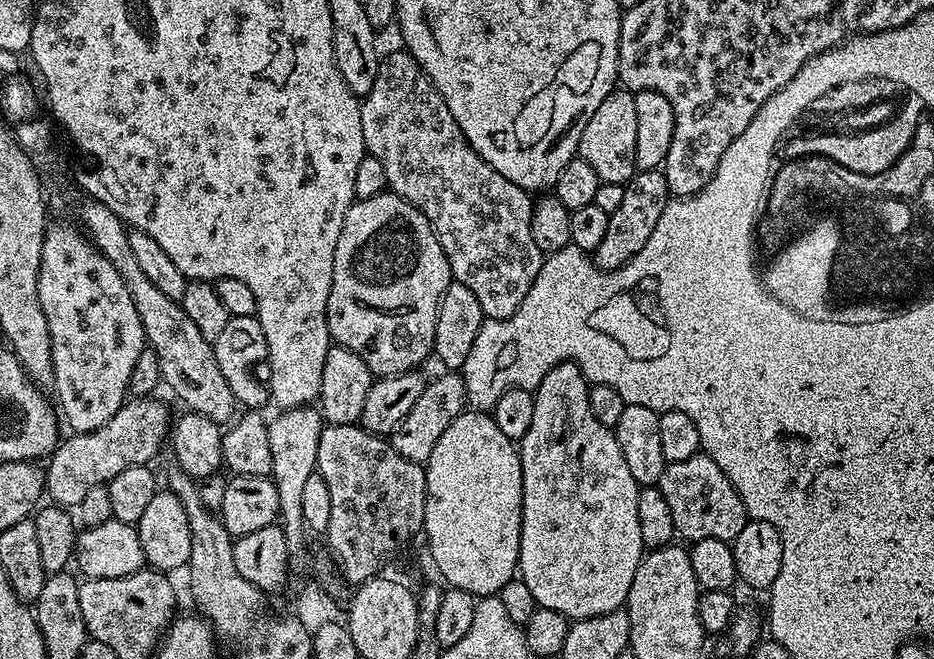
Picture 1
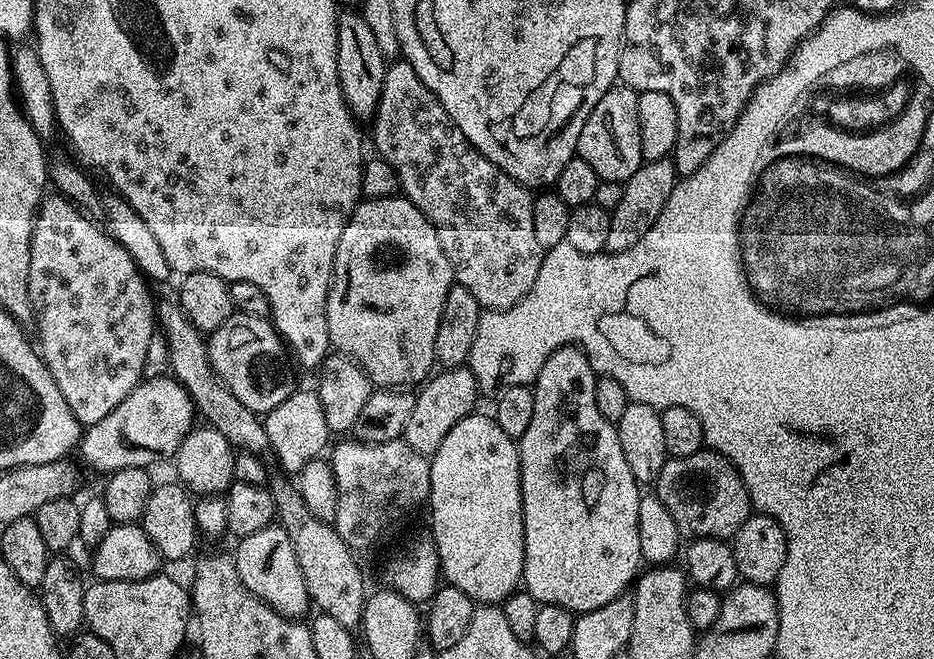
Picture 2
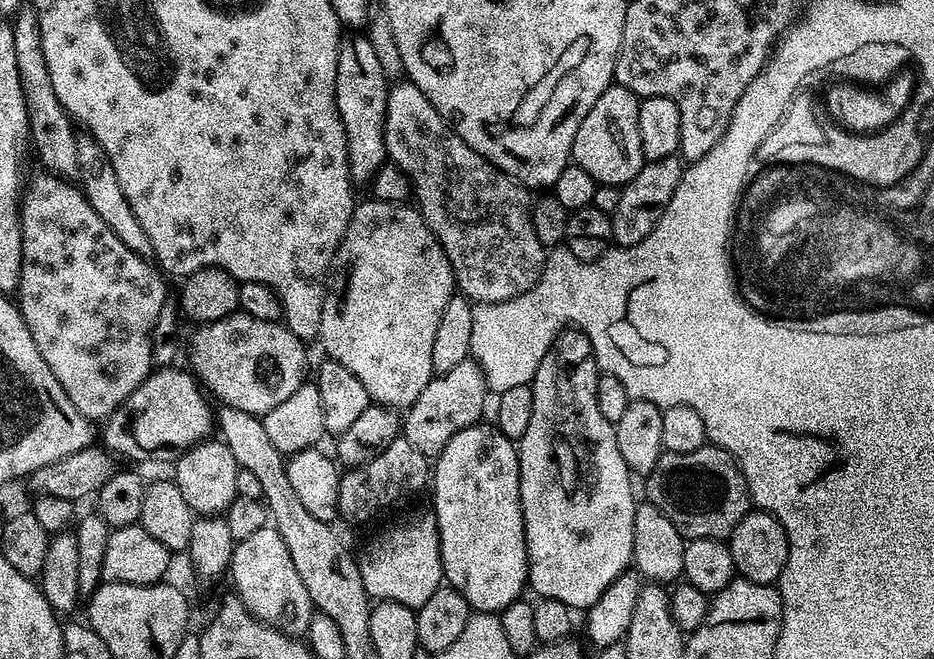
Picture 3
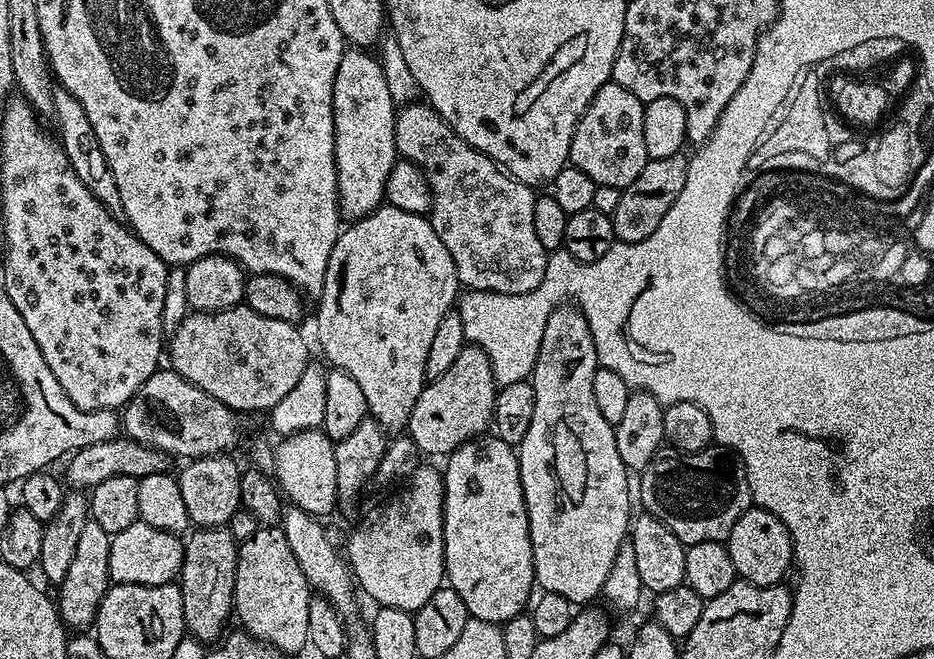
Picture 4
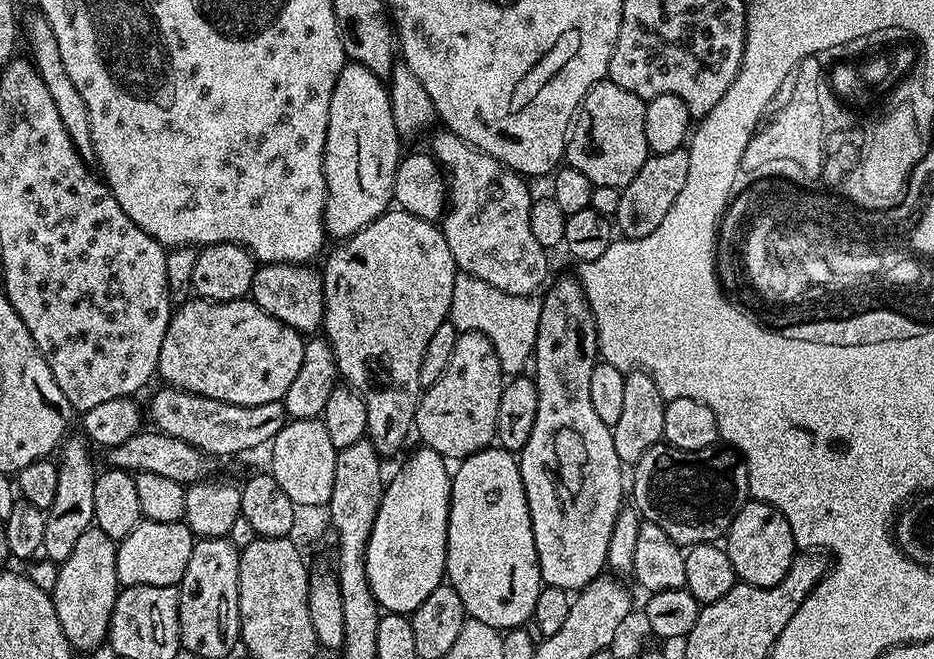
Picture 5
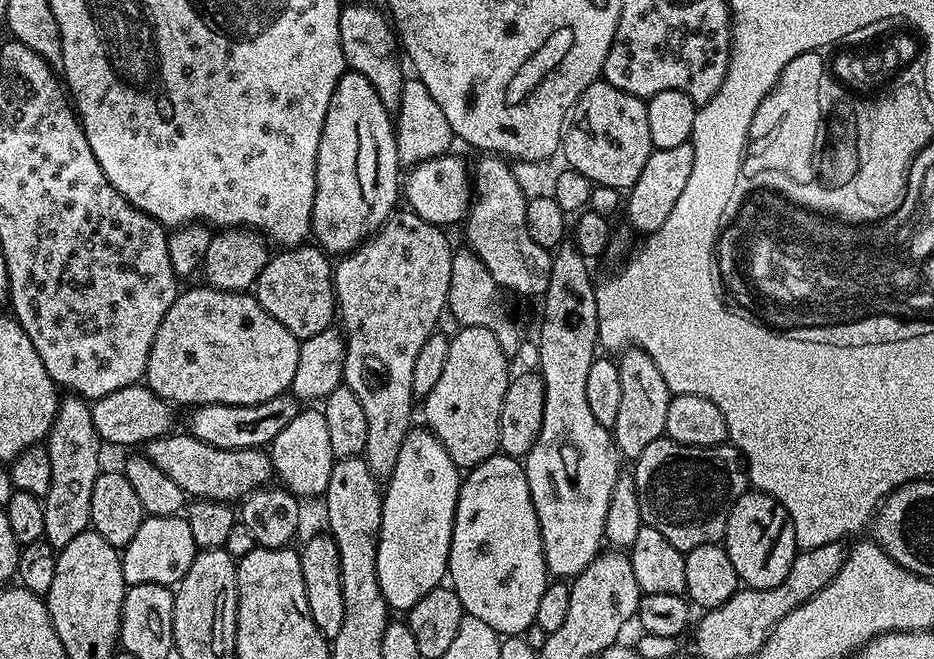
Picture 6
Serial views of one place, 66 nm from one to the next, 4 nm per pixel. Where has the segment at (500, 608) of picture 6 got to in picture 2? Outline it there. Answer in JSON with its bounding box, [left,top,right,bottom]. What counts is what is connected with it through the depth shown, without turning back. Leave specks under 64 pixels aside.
[427,414,524,605]

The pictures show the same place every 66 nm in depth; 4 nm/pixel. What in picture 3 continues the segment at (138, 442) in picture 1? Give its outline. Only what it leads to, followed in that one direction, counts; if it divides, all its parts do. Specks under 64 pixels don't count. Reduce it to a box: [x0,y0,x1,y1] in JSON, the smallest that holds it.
[103,366,214,460]

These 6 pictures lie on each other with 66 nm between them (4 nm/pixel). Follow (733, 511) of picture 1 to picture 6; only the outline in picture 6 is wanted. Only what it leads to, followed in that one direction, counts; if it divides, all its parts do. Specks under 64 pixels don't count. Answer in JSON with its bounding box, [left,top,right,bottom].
[634,438,750,554]

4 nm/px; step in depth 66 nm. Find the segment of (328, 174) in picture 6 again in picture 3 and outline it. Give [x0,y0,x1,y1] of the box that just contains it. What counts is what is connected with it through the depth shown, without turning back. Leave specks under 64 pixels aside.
[336,34,389,181]

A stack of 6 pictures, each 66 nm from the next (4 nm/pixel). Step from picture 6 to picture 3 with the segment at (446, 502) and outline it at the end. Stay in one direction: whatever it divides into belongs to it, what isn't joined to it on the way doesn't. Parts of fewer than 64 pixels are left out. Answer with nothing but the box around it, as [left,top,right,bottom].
[358,515,444,610]

